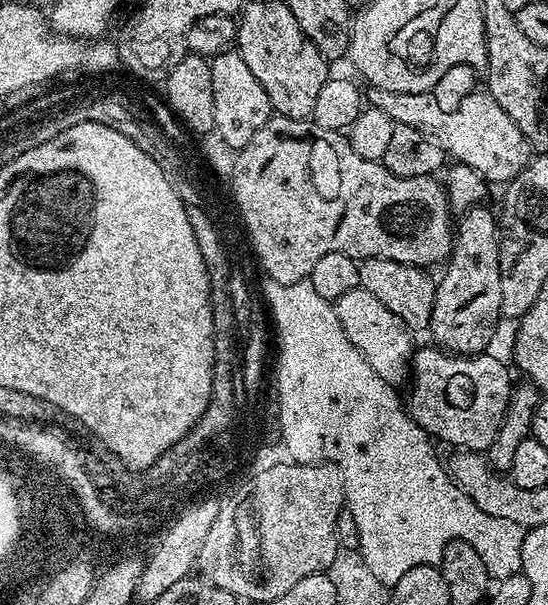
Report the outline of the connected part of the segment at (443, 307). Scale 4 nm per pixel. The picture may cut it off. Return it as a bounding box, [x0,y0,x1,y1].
[428,204,502,357]

